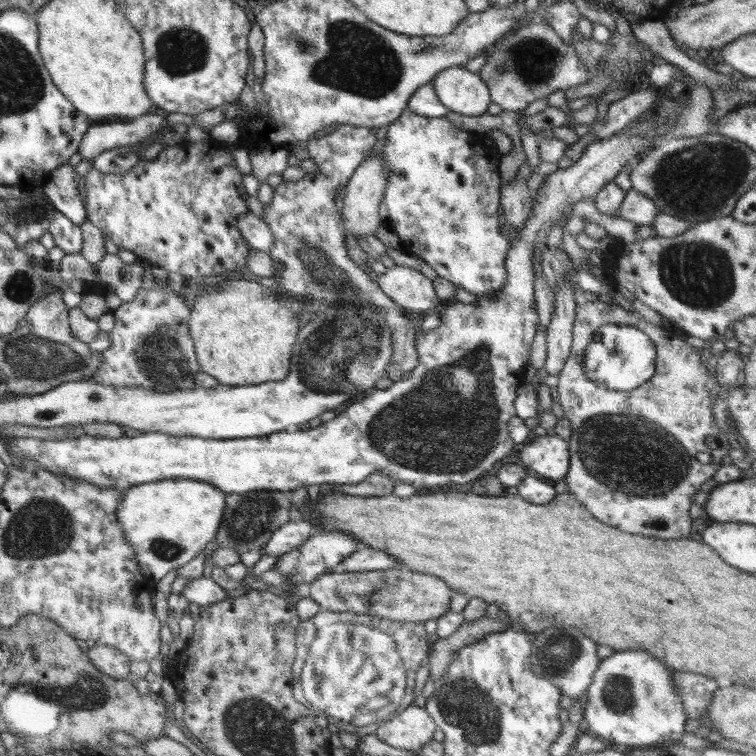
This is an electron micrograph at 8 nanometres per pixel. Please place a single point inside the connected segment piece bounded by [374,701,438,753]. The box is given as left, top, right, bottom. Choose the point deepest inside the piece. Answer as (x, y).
(411, 728)

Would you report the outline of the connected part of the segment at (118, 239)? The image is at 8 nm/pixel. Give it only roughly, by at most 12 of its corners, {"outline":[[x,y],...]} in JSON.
{"outline":[[210,138],[90,170],[87,220],[186,280],[244,270],[243,174]]}

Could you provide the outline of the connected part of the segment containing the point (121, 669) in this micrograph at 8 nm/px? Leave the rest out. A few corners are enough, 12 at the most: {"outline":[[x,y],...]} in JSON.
{"outline":[[96,645],[86,651],[96,669],[127,679],[129,657],[117,648]]}

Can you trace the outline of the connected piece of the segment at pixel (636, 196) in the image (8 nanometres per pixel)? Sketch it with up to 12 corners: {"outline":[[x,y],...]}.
{"outline":[[630,189],[616,216],[650,225],[661,212],[652,199]]}

